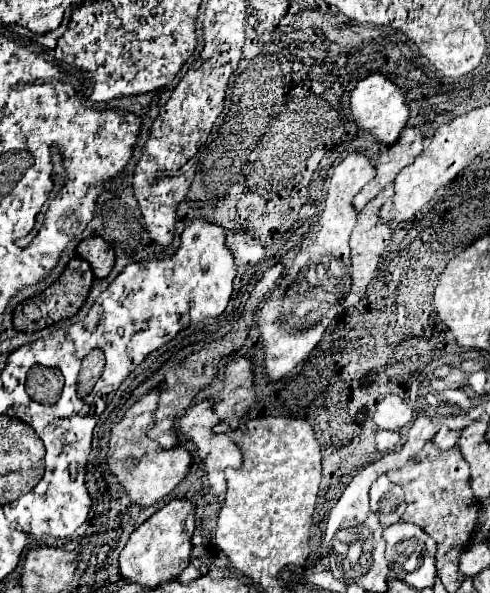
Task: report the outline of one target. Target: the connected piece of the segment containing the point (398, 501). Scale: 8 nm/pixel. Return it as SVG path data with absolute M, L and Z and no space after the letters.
M380 475L370 487L370 509L378 515L382 527L398 523L406 509L404 491L388 481L386 475Z

